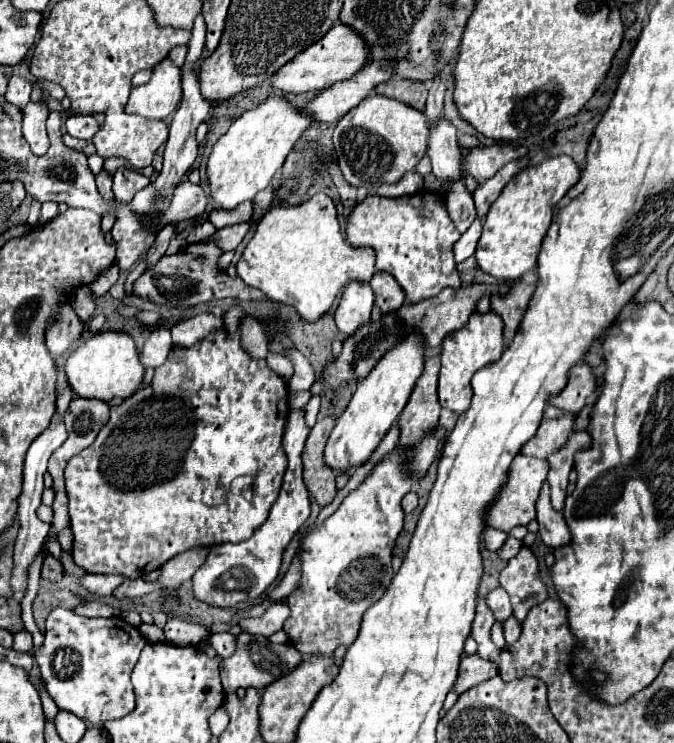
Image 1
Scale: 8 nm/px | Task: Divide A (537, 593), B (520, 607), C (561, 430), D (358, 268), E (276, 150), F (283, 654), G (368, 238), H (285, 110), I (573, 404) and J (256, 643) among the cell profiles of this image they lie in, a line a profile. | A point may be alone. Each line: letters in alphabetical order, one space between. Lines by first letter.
A B
C
D
E H
F J
G
I

